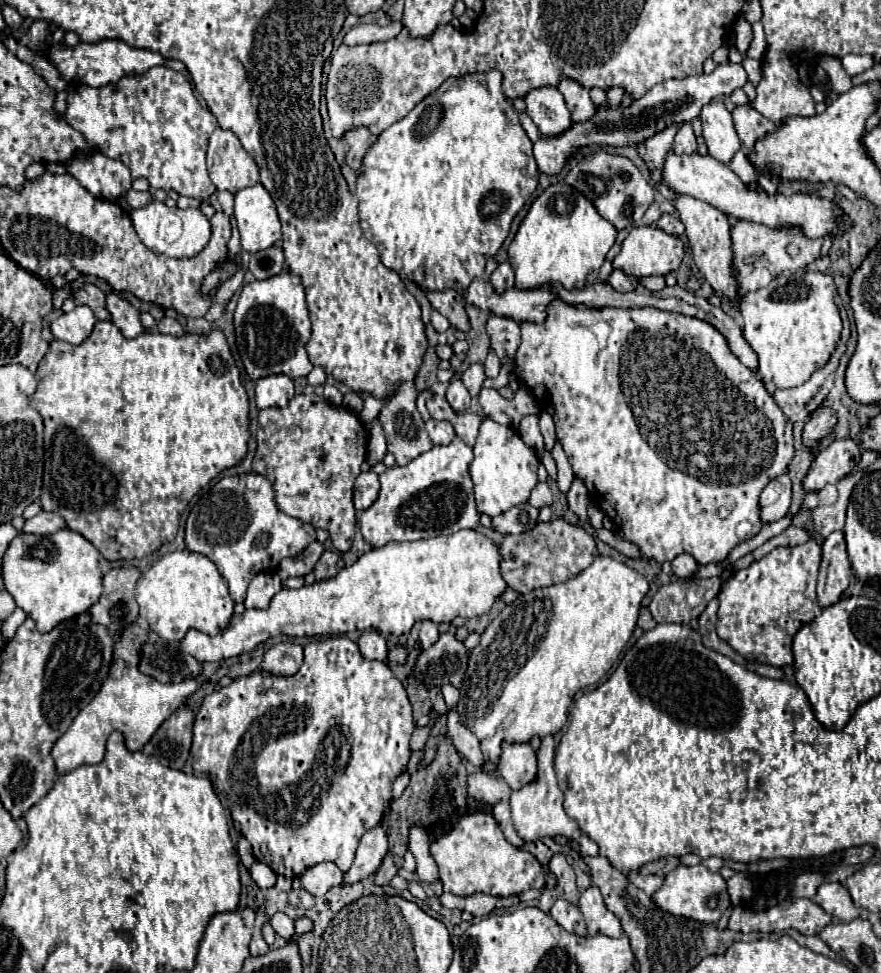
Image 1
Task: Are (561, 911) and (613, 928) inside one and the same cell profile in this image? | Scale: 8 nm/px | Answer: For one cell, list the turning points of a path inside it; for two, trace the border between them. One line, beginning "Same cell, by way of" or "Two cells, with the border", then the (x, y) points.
Two cells, with the border (578, 905), (579, 910), (581, 911), (581, 914), (583, 914), (583, 918), (586, 922), (588, 935)

